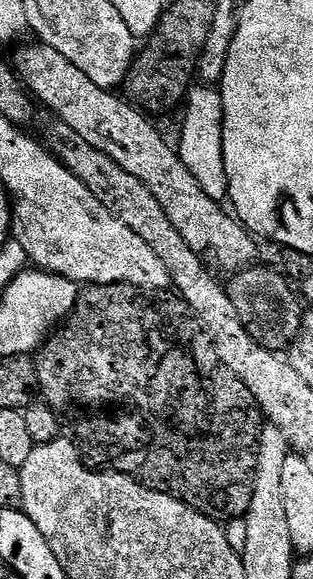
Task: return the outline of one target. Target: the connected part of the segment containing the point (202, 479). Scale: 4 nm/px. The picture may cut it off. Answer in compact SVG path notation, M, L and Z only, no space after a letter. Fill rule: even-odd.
M126 282L102 286L86 285L78 293L77 303L73 305L68 318L50 333L45 345L36 351L35 361L40 397L56 412L62 427L68 431L72 441L79 447L80 453L94 467L108 468L118 474L126 474L128 478L134 478L147 489L160 494L170 494L172 498L187 503L203 516L213 518L222 524L230 522L233 518L245 517L247 508L251 508L251 492L257 463L257 441L261 435L263 415L252 401L245 400L242 406L237 406L237 394L232 390L232 386L238 385L237 377L221 364L209 339L209 333L199 324L199 320L193 315L193 309L176 293L148 290Z

